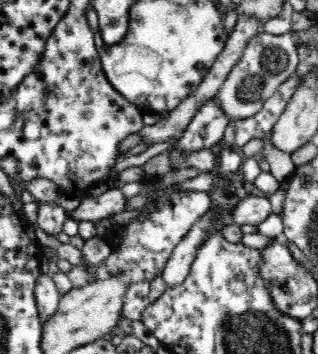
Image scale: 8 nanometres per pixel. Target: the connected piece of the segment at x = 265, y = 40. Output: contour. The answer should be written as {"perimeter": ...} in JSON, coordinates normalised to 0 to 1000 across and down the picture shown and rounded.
{"perimeter":[[[824,88],[780,113],[755,169],[714,209],[698,249],[679,254],[667,285],[704,308],[720,342],[799,328],[824,305],[827,285],[843,282],[918,203],[931,203],[937,181],[934,124],[915,90],[868,102]]]}

